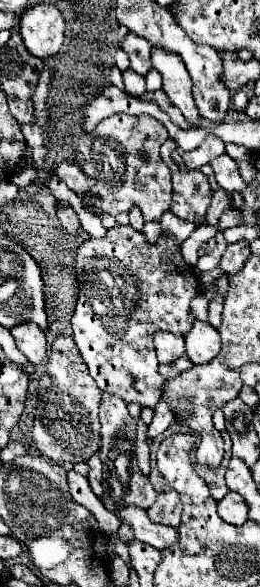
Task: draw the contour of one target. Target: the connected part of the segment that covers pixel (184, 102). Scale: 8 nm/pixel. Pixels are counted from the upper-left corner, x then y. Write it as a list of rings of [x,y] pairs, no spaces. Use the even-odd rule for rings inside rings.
[[[152,49],[152,65],[162,73],[162,89],[170,97],[170,101],[182,111],[186,121],[190,121],[194,127],[200,127],[200,113],[192,97],[192,83],[190,75],[178,59],[178,55],[162,51],[162,49]]]

